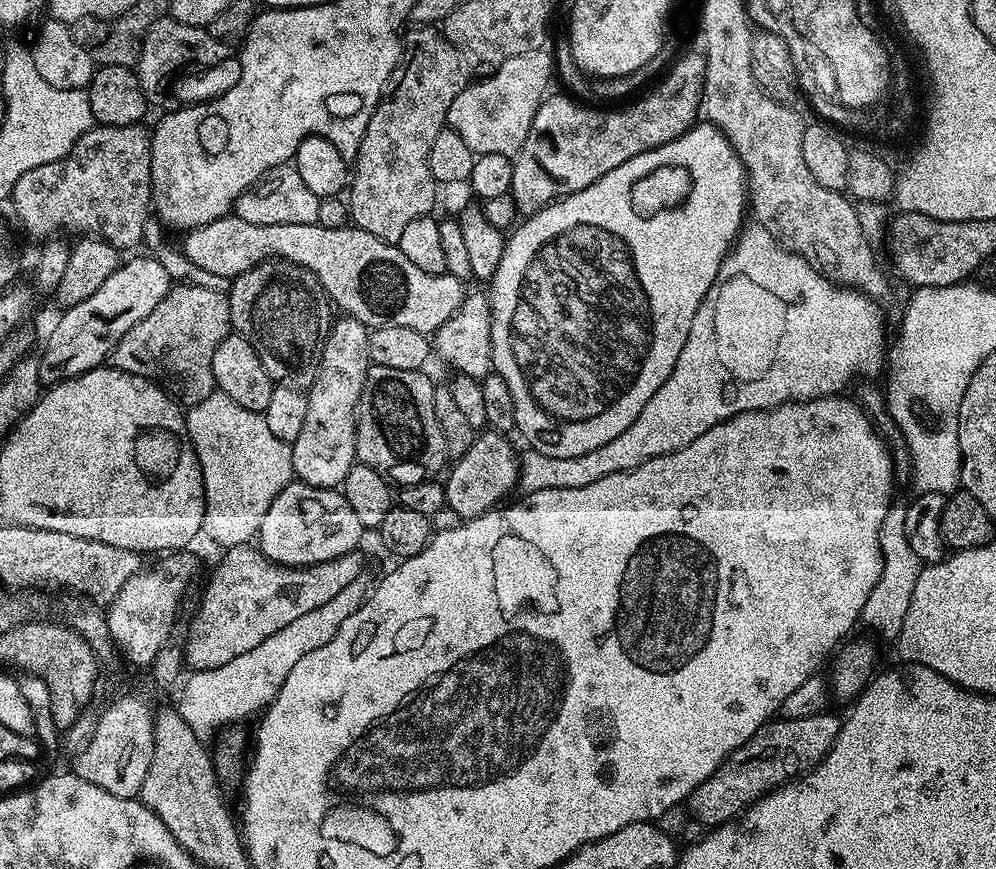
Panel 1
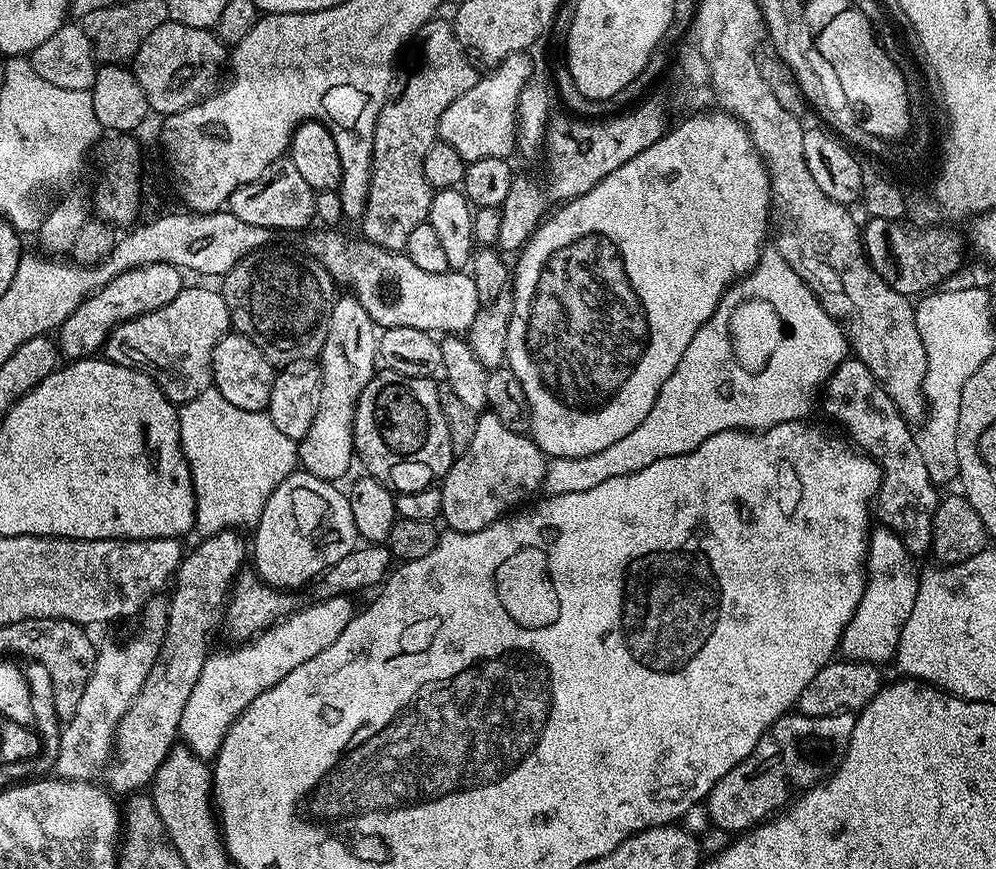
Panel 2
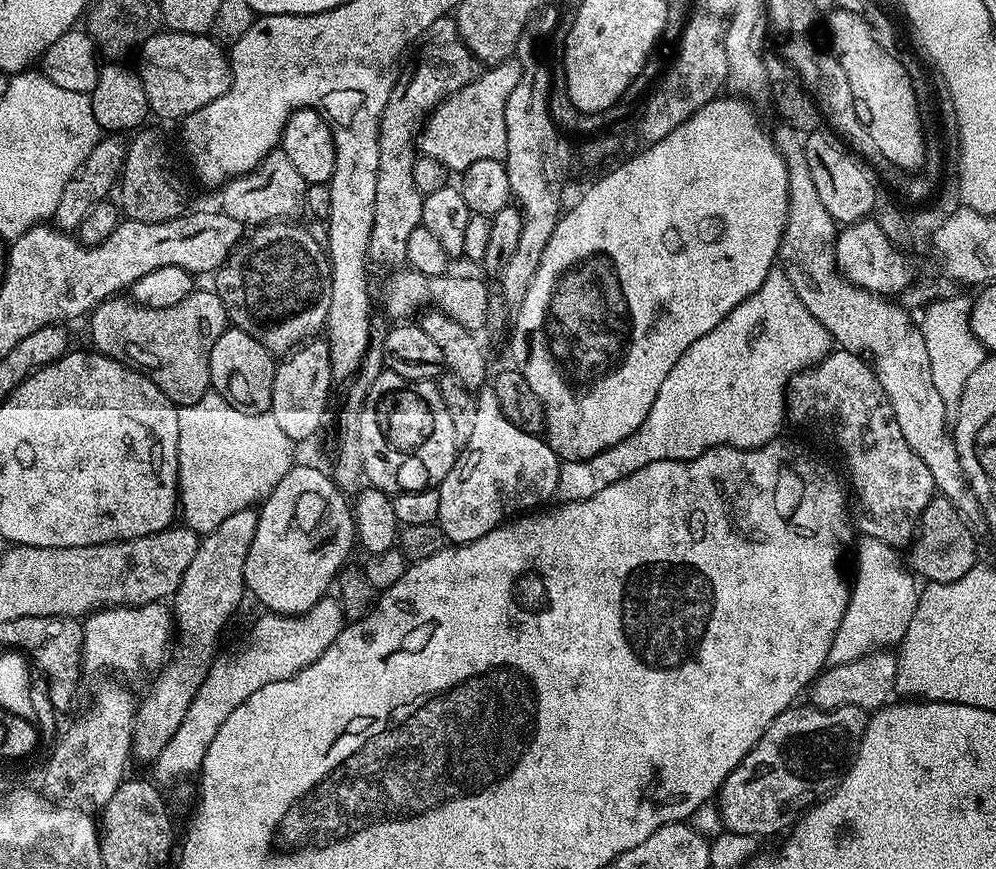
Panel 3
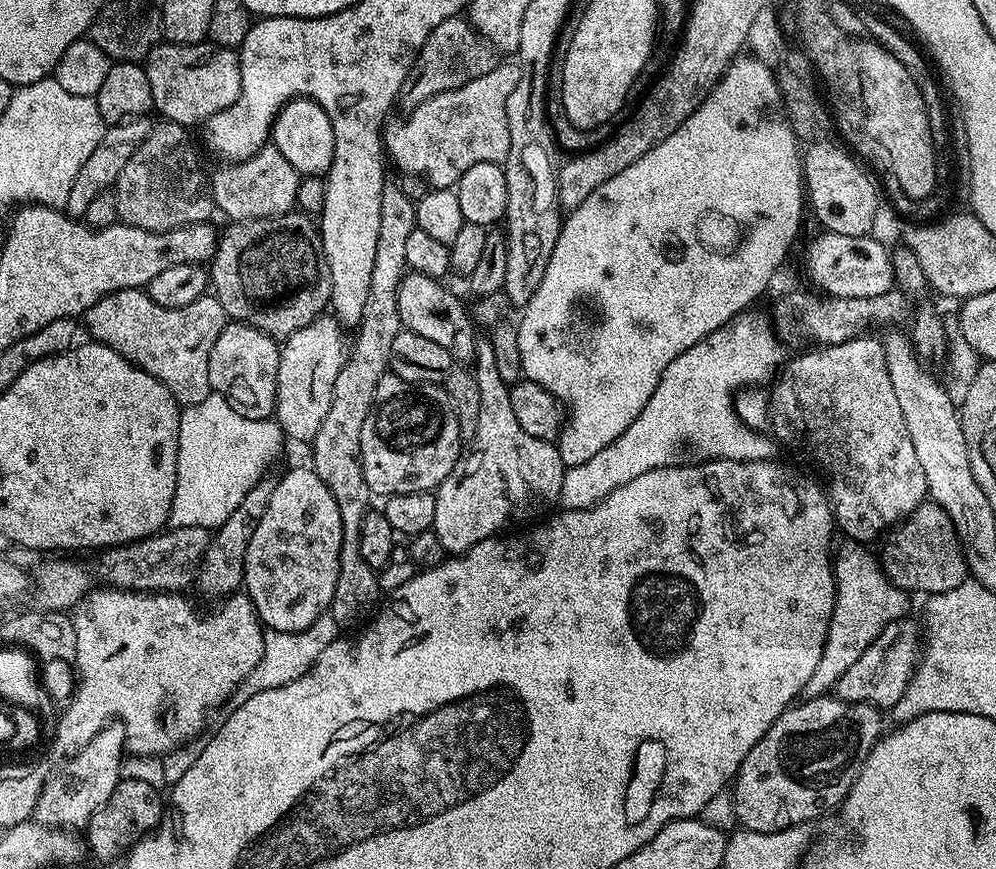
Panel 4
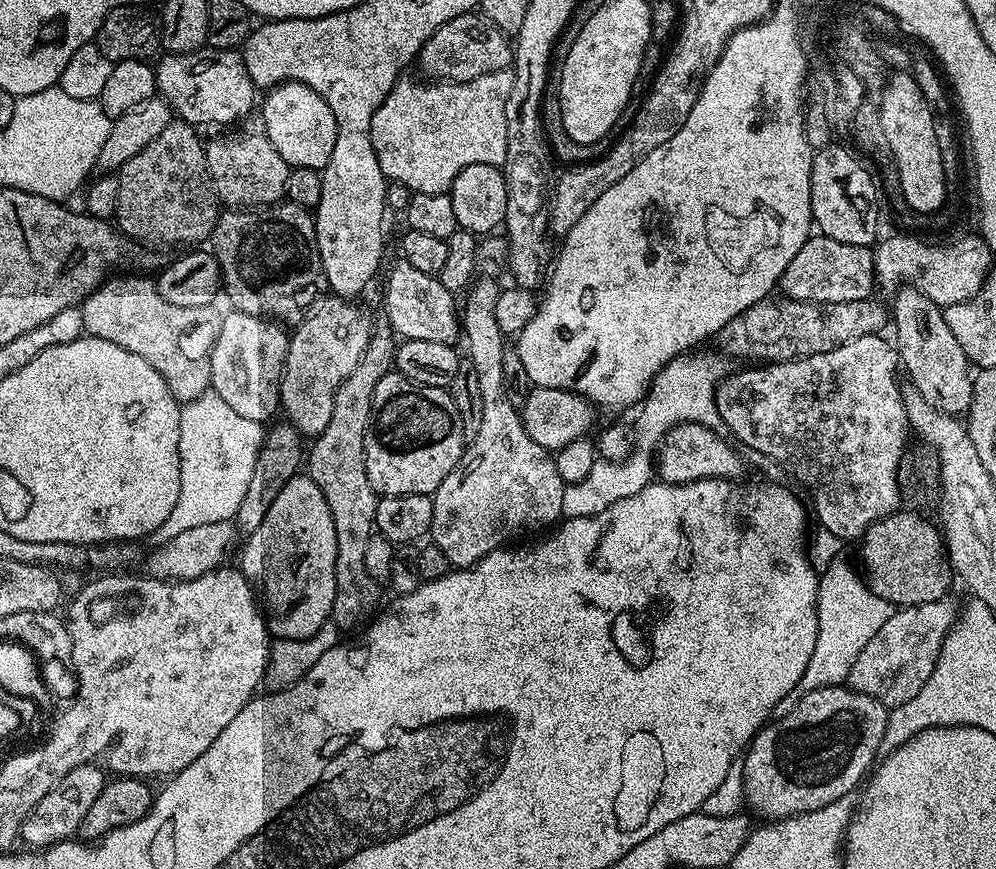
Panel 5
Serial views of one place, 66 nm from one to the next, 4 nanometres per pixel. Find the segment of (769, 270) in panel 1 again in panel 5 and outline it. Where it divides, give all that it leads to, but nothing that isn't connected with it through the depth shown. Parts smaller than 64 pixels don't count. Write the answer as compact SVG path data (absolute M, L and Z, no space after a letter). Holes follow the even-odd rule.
M704 351L677 356L652 379L648 394L638 408L640 413L636 416L634 447L623 460L613 462L598 458L592 463L592 469L586 474L586 478L565 484L562 510L567 519L602 514L606 506L614 506L614 502L622 502L622 498L630 498L630 494L638 494L638 490L653 483L654 453L659 449L664 435L677 424L701 424L715 430L721 427L720 415L716 409L716 390L729 371L729 361L715 351Z

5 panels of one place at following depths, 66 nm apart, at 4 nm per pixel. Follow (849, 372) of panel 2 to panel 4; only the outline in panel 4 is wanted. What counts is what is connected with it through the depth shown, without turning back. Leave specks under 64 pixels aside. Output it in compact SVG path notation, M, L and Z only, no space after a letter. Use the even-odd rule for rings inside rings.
M860 334L854 340L847 340L841 344L830 344L827 346L816 346L812 352L804 352L801 356L796 356L787 361L779 369L778 375L771 381L770 387L753 386L750 388L741 388L734 396L734 407L741 421L751 428L764 430L770 433L777 445L793 448L796 452L801 452L804 456L809 456L822 471L828 475L828 484L826 483L826 495L828 502L832 506L834 524L837 529L840 528L845 533L847 539L859 540L861 542L872 542L875 536L883 537L885 533L896 527L901 520L904 520L912 514L914 509L924 503L928 496L928 487L926 486L926 474L922 474L922 465L918 462L918 453L914 451L914 442L910 442L910 430L906 430L906 418L902 418L902 409L898 407L898 398L894 394L894 386L890 386L890 374L886 362L883 343L878 339L871 340L870 335Z

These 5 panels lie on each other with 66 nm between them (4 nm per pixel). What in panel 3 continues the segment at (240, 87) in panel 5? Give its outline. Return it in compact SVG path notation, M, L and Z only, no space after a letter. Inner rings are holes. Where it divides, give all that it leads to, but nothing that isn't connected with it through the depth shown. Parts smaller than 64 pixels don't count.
M161 30L138 49L140 81L146 90L148 107L164 120L183 121L185 116L202 110L214 98L222 98L232 85L232 64L227 51L211 35L186 34Z

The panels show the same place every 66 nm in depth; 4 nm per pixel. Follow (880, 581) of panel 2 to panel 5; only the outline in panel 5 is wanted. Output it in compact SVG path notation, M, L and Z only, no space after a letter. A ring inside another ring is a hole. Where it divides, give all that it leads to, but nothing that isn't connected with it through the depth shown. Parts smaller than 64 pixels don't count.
M832 560L828 564L828 569L819 573L816 586L818 642L814 642L810 666L806 666L794 690L790 690L790 694L786 694L786 698L778 702L775 711L777 717L793 712L801 698L814 690L843 685L858 654L866 650L866 642L870 642L870 638L874 638L874 634L878 634L878 630L882 630L882 626L890 622L894 606L890 601L875 596L868 589L865 577L858 571L857 565L853 564L848 560Z

